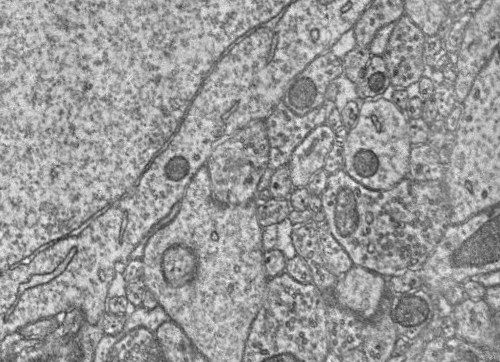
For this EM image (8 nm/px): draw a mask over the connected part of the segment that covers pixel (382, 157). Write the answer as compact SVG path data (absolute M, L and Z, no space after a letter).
M380 96L360 101L356 124L349 129L343 143L344 170L357 182L372 190L390 190L409 174L412 144L408 135L408 117L392 101Z

